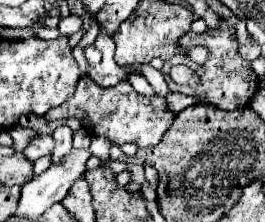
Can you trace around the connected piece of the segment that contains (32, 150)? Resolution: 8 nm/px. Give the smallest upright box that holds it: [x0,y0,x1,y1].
[23,133,53,161]

